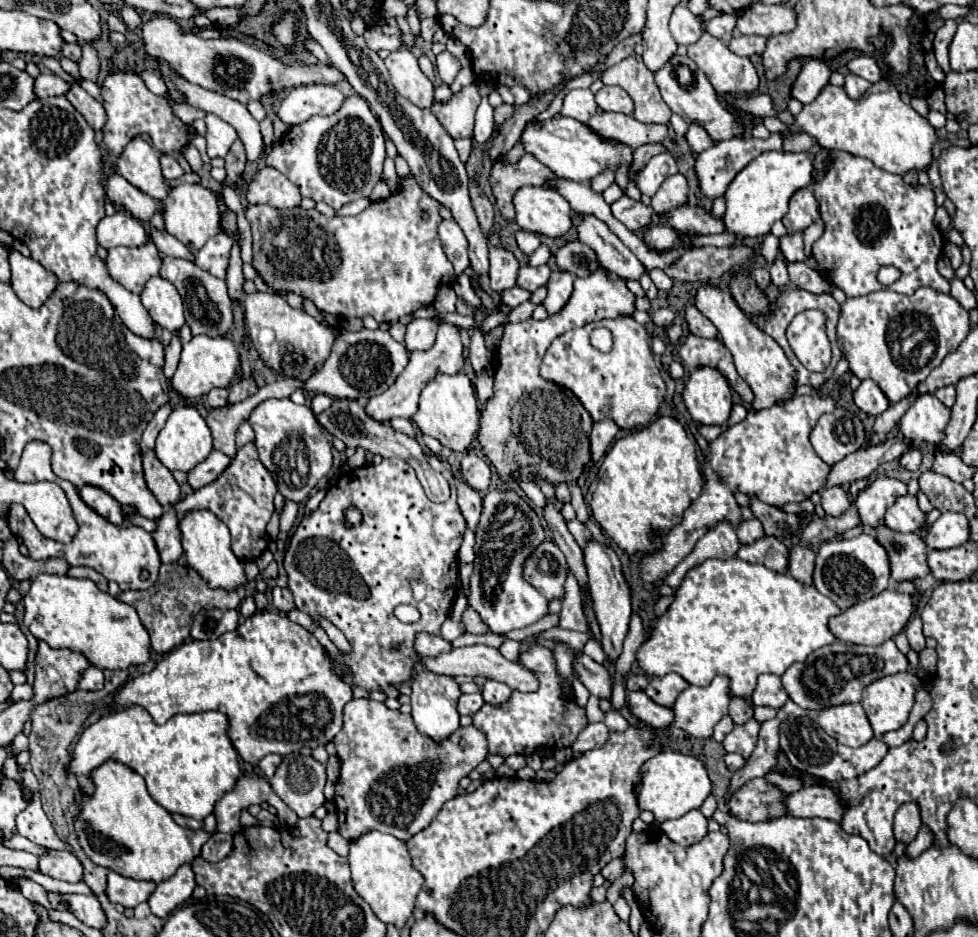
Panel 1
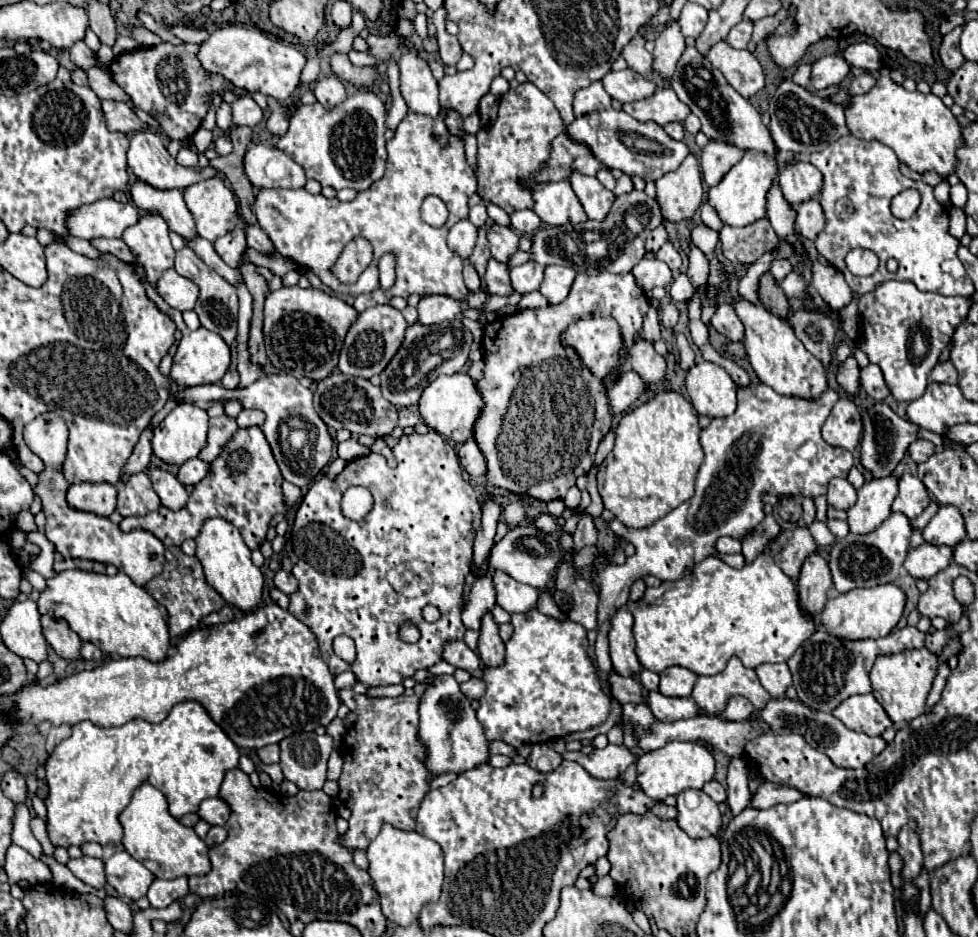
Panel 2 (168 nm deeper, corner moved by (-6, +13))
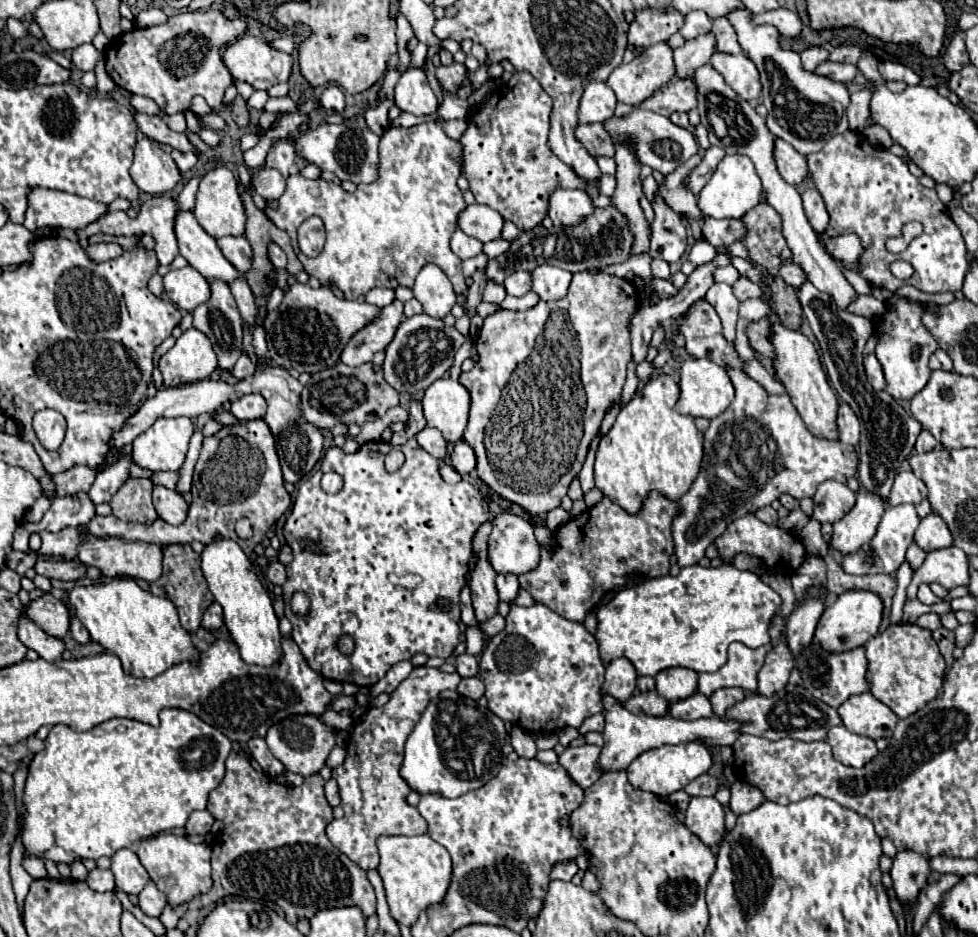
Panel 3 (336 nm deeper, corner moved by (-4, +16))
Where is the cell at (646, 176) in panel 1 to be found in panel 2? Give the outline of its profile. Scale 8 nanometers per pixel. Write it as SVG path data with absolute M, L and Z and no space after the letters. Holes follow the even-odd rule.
M594 111L590 115L578 117L574 119L574 123L570 123L566 127L566 133L574 139L580 141L584 145L588 145L592 149L592 153L606 163L606 167L610 169L620 169L622 173L628 175L640 175L646 181L656 181L660 179L664 173L678 169L678 165L688 157L690 149L686 149L684 141L676 141L672 139L662 125L658 123L640 123L636 119L632 119L628 113L624 111Z

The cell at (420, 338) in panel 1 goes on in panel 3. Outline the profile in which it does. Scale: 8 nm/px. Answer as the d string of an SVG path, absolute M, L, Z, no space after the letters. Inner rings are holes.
M434 264L422 268L422 272L416 276L416 284L412 290L414 298L432 318L444 318L446 314L450 314L450 308L458 300L454 290L450 288L450 280L446 280L446 274Z

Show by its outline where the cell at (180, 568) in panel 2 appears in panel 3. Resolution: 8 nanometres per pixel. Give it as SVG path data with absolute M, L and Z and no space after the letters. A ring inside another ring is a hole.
M172 544L164 548L164 572L150 586L150 592L156 596L168 598L178 608L180 624L186 632L196 632L200 628L204 608L208 608L214 602L214 596L208 590L206 578L202 576L202 570L200 570L200 554L196 554L190 548L190 544Z

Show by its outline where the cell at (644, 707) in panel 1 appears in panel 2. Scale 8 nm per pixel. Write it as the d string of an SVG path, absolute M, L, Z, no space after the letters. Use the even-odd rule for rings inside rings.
M648 693L648 707L656 719L678 721L700 715L700 707L690 697L666 697L662 693Z

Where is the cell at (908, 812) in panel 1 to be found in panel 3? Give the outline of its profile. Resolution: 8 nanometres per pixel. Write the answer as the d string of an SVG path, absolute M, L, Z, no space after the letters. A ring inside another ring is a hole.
M900 850L894 856L894 866L892 866L890 874L892 874L896 896L908 912L910 912L912 904L916 902L920 890L926 888L926 880L930 876L930 872L932 870L928 866L928 860L918 852Z

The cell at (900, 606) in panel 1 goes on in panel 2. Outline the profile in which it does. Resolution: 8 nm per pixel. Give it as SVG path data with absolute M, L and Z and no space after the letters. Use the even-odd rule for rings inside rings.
M894 583L878 585L872 589L848 591L848 593L838 595L826 603L824 611L820 613L820 623L826 627L826 631L830 635L836 635L840 639L858 641L858 639L886 637L900 621L902 611L904 611L904 601L906 601L904 593Z

